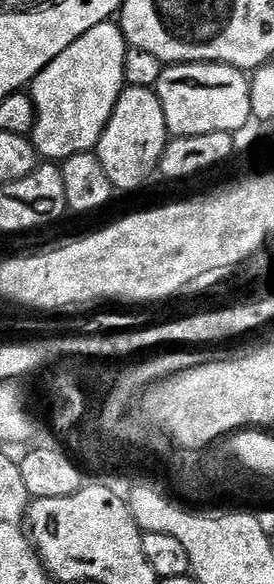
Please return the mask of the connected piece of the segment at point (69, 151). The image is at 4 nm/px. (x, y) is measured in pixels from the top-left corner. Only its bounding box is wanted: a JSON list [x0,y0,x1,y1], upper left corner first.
[29,20,128,160]

